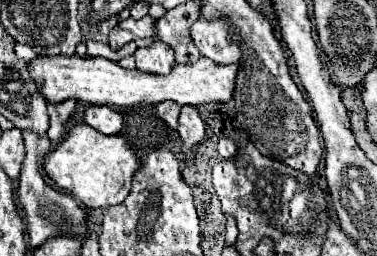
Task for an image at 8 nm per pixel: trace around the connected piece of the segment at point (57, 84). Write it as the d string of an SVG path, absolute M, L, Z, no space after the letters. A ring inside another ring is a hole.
M42 56L30 62L30 72L40 92L50 102L62 102L68 98L82 100L86 104L108 106L136 106L158 104L172 100L180 106L200 106L212 102L228 102L234 94L238 64L214 64L208 58L200 58L190 66L174 66L168 76L150 76L140 70L126 70L106 58L80 58L80 56Z

